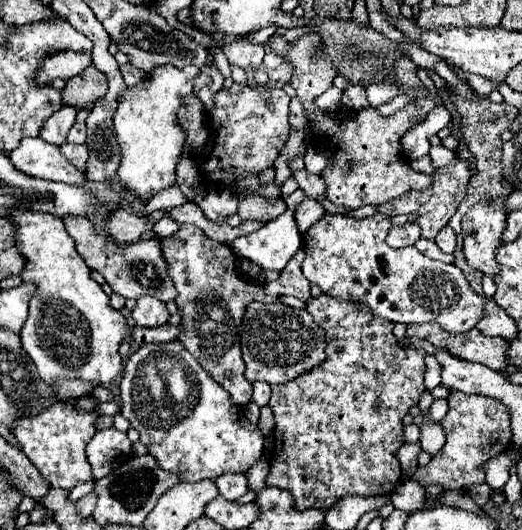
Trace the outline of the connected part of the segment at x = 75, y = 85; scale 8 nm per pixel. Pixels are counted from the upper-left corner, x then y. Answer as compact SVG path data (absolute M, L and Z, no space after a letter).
M89 65L81 75L67 81L63 87L63 103L75 109L91 109L93 103L105 95L105 89L105 75L95 65Z

